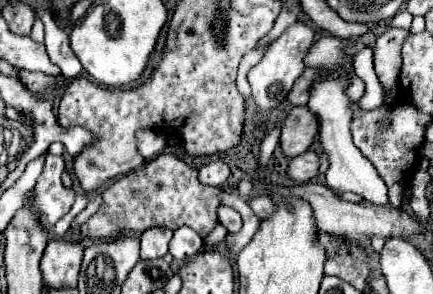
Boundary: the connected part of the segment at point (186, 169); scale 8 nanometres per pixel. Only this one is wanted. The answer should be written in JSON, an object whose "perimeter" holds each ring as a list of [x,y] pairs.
{"perimeter":[[[161,153],[150,160],[139,171],[115,180],[103,190],[101,208],[81,226],[81,236],[91,240],[109,240],[119,236],[119,232],[145,232],[151,226],[191,226],[205,238],[217,224],[219,188],[205,186],[197,180],[197,170],[185,164],[179,156]]]}

